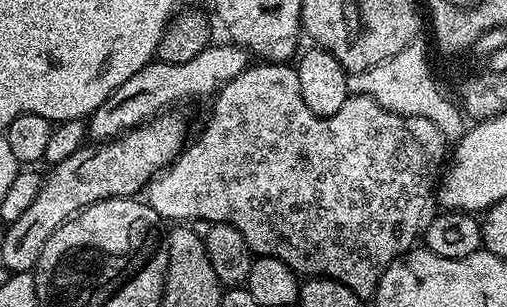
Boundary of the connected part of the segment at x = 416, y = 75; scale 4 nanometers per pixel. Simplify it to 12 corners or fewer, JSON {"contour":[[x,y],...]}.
{"contour":[[422,39],[348,91],[461,138],[463,111],[438,90]]}

